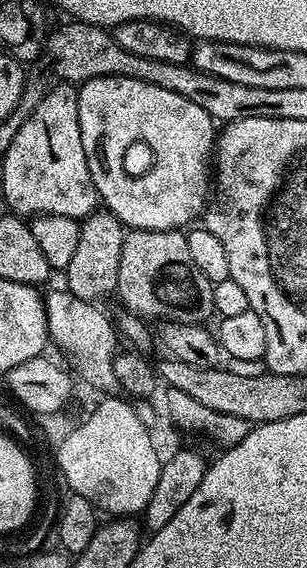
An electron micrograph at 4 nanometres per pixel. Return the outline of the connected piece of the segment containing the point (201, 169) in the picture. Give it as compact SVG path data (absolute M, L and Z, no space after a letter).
M100 76L78 86L78 115L80 116L80 140L84 144L84 156L88 160L88 172L92 172L92 184L96 188L101 205L115 214L123 226L130 230L182 230L189 227L194 217L203 213L212 190L212 155L216 150L216 119L200 104L168 92L168 88L156 88L156 84L144 84L144 80L132 80L128 76Z

